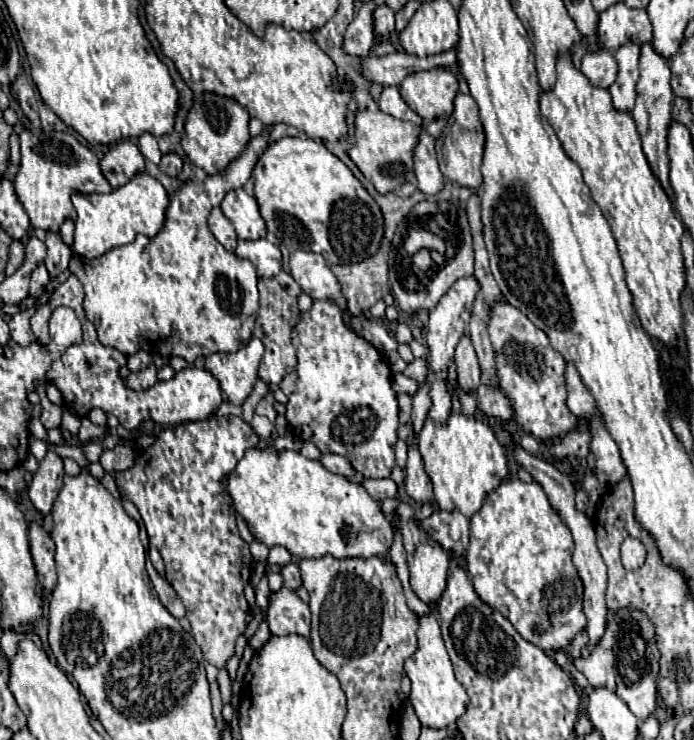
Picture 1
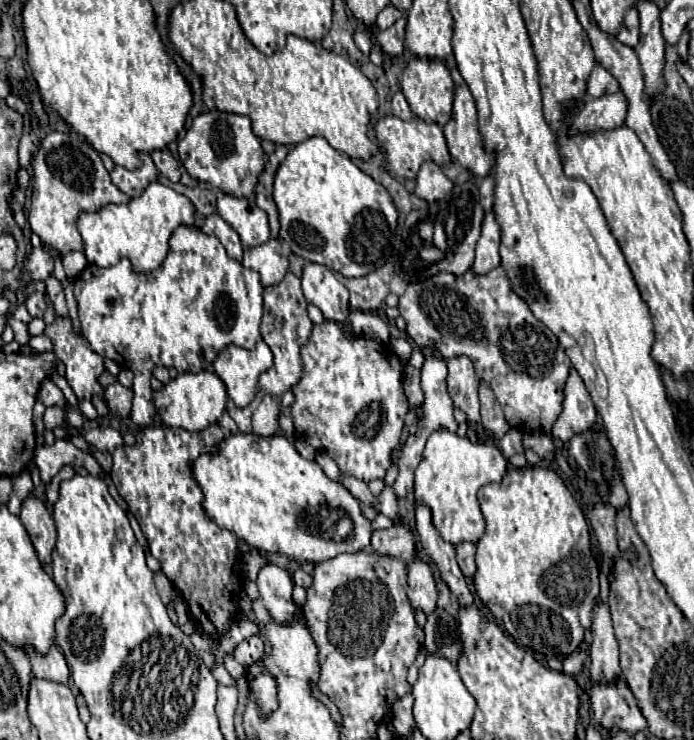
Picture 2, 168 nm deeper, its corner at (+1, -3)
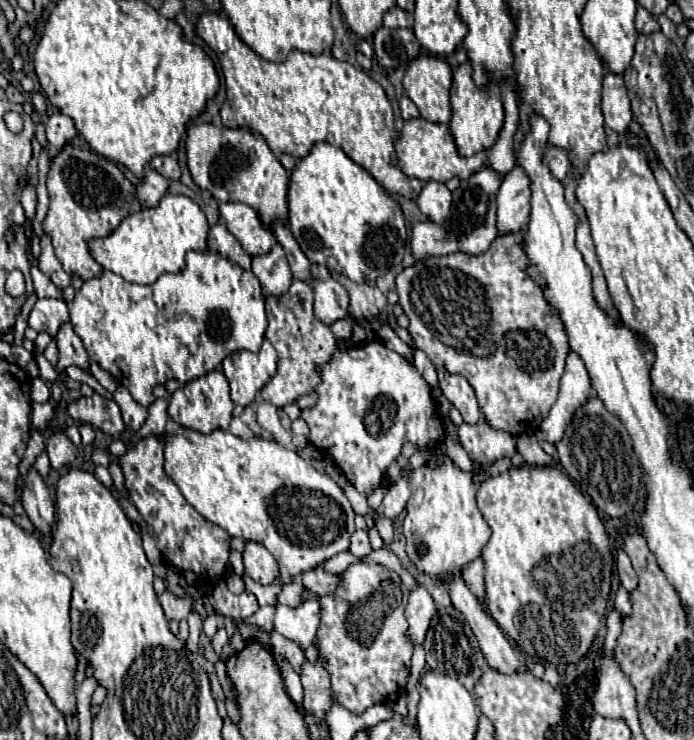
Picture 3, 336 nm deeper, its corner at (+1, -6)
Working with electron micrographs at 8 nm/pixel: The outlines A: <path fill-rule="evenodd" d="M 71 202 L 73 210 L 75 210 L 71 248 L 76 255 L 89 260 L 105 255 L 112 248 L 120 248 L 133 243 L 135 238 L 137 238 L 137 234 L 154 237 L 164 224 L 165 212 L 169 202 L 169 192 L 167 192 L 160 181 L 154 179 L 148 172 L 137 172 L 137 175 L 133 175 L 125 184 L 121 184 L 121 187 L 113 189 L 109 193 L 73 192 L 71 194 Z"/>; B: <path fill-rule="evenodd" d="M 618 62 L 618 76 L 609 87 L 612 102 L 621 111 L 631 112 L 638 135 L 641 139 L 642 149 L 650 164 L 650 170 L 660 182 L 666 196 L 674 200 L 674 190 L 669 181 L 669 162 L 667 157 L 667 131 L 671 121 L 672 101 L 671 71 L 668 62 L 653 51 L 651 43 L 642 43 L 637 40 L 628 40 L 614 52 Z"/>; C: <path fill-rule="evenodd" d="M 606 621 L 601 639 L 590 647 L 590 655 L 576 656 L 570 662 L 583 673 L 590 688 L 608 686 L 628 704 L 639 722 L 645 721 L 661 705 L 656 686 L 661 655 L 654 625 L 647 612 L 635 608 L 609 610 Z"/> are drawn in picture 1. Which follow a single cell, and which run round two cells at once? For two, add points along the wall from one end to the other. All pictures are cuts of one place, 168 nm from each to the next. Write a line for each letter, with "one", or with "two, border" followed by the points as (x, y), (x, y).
A: one
B: two, border (643, 43), (638, 62), (639, 78), (635, 85), (636, 95), (631, 111)
C: one

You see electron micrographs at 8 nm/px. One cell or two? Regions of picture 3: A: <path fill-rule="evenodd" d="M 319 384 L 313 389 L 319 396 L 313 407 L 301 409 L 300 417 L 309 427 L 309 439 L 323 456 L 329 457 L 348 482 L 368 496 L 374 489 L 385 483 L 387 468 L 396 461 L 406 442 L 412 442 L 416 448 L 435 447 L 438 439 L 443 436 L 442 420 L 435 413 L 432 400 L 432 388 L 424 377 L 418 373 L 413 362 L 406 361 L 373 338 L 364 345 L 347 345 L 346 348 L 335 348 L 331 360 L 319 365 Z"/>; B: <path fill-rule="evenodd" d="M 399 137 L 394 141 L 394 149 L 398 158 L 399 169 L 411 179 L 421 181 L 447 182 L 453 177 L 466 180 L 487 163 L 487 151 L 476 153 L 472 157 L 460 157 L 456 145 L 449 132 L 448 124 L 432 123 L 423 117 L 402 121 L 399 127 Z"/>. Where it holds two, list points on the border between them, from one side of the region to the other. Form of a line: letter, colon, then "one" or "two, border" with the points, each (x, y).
A: one
B: one

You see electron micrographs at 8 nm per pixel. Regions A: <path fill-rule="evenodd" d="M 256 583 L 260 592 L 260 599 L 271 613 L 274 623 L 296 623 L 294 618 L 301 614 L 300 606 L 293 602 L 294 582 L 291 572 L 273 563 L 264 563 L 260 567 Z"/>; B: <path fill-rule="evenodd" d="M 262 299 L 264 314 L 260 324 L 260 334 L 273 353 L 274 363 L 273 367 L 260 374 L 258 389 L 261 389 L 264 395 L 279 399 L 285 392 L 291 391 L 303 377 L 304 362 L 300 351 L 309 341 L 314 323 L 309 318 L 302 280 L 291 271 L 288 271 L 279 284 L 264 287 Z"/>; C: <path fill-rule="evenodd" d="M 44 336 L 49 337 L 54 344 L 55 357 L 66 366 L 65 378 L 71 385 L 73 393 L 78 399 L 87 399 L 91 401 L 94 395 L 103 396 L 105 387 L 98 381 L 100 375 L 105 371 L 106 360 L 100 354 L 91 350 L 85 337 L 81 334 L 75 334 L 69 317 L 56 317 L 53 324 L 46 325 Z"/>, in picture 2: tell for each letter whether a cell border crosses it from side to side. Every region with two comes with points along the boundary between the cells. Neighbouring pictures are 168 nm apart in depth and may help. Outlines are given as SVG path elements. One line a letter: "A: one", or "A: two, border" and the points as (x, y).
A: one
B: one
C: one

